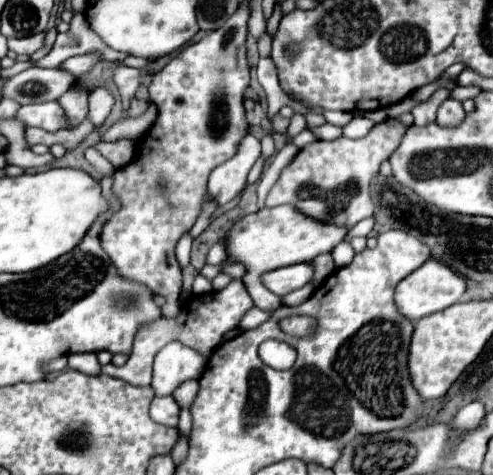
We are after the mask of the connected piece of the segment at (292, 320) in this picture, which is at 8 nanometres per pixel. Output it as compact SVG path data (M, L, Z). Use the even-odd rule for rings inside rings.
M292 316L281 321L281 329L290 335L296 337L305 337L308 333L312 333L314 329L314 321L311 317L306 316Z

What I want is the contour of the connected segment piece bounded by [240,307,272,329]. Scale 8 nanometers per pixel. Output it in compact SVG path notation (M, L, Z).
M254 307L252 311L248 311L248 313L244 315L244 321L240 323L240 327L242 327L242 329L250 329L250 327L260 325L262 321L266 321L270 315L272 315L272 311L262 311L262 309Z

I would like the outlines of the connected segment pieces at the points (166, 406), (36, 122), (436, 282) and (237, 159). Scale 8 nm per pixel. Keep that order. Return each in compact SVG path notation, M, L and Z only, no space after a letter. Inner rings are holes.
M154 397L150 405L152 421L166 427L178 427L178 411L180 407L172 397Z
M58 101L54 103L36 103L36 105L22 105L16 113L26 125L40 127L48 133L56 133L60 129L70 129L70 121Z
M428 259L422 267L418 267L414 273L404 277L402 283L396 285L394 303L396 303L396 309L400 311L400 315L404 315L410 321L418 321L426 315L438 313L438 311L458 303L464 291L466 291L466 283L460 275L450 271L444 263L438 263L436 259Z
M244 135L244 139L238 145L238 151L232 159L218 165L208 179L208 191L216 199L218 205L224 205L232 199L236 199L244 187L248 171L252 169L254 161L260 155L260 141L254 135Z

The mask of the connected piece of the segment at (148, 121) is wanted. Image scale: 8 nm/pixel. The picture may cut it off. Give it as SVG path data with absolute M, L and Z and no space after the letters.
M152 103L148 107L146 113L142 113L140 117L134 117L134 119L120 119L116 121L102 137L100 141L114 141L114 139L136 139L140 133L148 131L148 127L154 123L156 119L156 105Z

